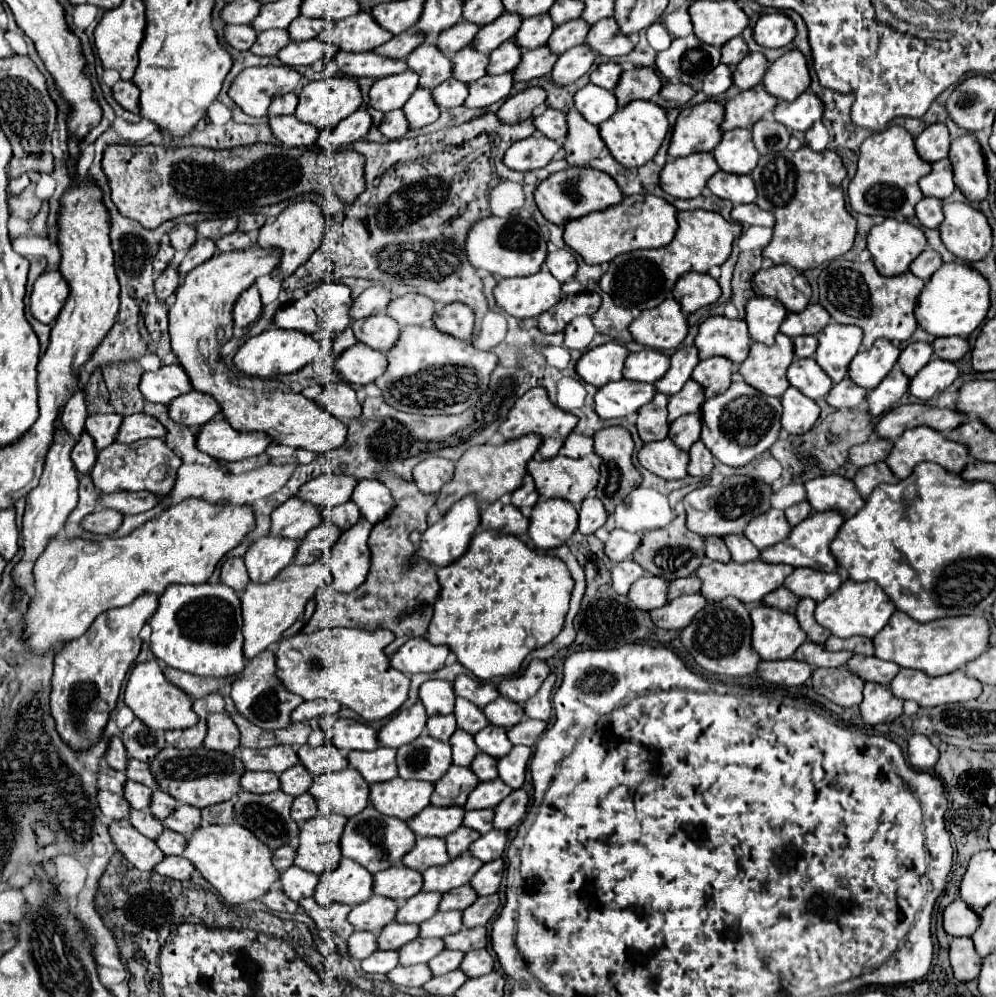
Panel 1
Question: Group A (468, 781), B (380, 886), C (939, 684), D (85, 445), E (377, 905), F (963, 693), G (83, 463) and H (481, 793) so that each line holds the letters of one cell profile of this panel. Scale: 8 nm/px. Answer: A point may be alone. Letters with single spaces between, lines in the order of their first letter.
A
B
C F
D G
E
H

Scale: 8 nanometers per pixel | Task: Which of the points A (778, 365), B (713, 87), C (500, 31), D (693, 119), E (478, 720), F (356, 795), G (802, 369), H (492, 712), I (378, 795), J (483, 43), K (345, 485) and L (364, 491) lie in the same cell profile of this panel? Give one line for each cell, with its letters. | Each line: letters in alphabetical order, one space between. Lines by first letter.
A
B
C J
D
E
F
G
H
I
K
L

